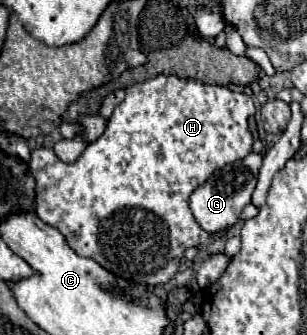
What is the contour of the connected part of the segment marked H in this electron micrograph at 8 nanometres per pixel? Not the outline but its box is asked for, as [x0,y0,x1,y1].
[29,76,255,286]

